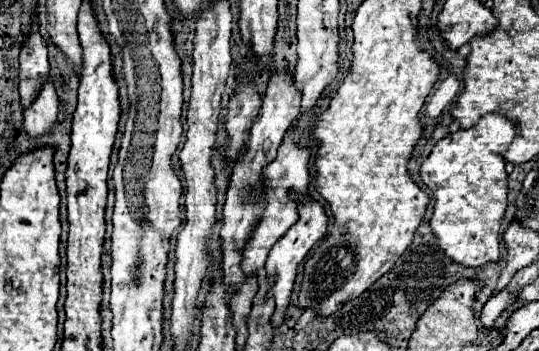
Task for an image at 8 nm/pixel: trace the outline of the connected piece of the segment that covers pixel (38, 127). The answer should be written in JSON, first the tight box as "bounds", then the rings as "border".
{"bounds":[24,81,58,137],"border":[[[48,81],[44,89],[36,95],[36,101],[28,109],[24,109],[24,129],[30,137],[38,137],[48,133],[58,115],[58,97],[54,85]]]}

